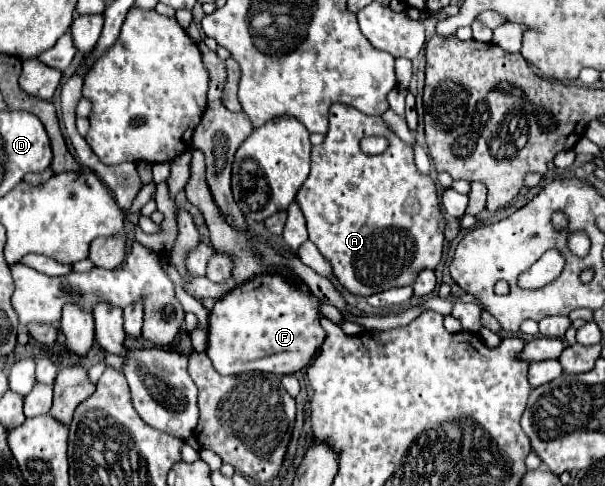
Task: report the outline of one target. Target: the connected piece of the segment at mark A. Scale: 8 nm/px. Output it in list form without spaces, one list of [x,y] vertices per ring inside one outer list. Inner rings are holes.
[[[333,104],[329,112],[329,132],[325,142],[311,150],[311,172],[297,192],[295,202],[307,220],[309,240],[333,264],[337,280],[355,296],[371,296],[387,288],[411,286],[421,270],[435,270],[441,262],[445,216],[439,208],[435,182],[417,170],[413,150],[383,124],[381,116],[363,116],[363,112],[355,108]],[[365,136],[383,136],[389,148],[377,156],[363,154],[359,142]]]

